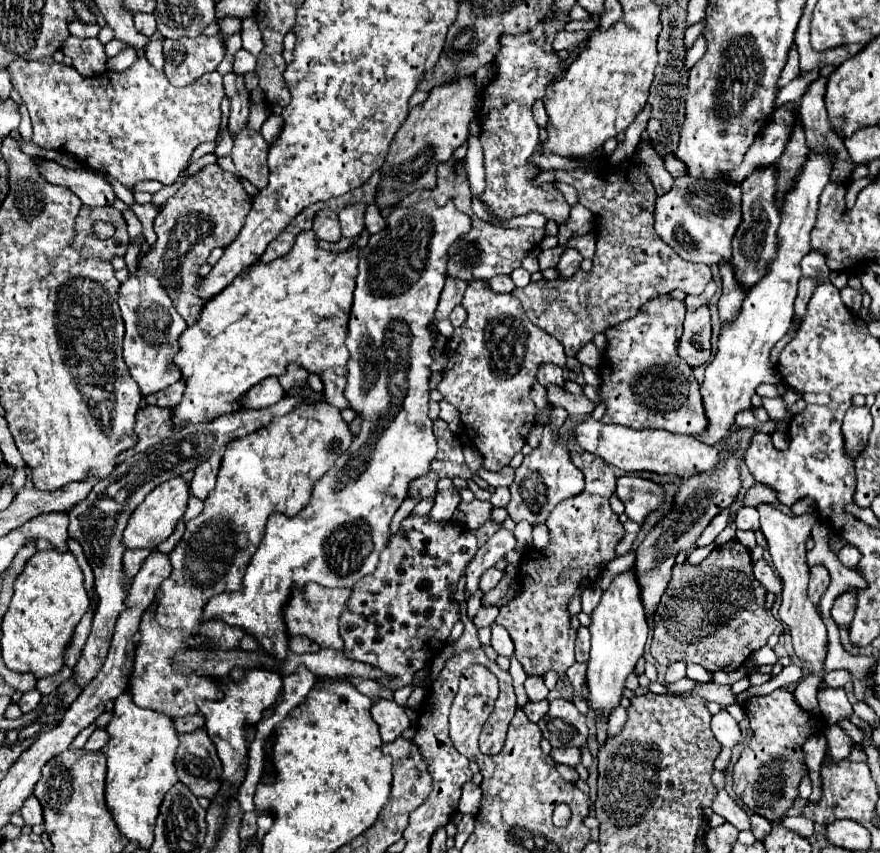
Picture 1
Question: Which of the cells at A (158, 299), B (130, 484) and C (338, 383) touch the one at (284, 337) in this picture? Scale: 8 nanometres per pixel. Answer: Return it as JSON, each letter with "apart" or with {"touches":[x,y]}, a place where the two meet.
{"A":{"touches":[177,353]},"B":{"touches":[214,418]},"C":{"touches":[333,370]}}

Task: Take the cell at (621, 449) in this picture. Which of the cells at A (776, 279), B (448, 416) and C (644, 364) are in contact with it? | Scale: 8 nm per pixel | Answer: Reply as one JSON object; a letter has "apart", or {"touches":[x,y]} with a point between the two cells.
{"A":{"touches":[706,444]},"B":"apart","C":{"touches":[646,429]}}

